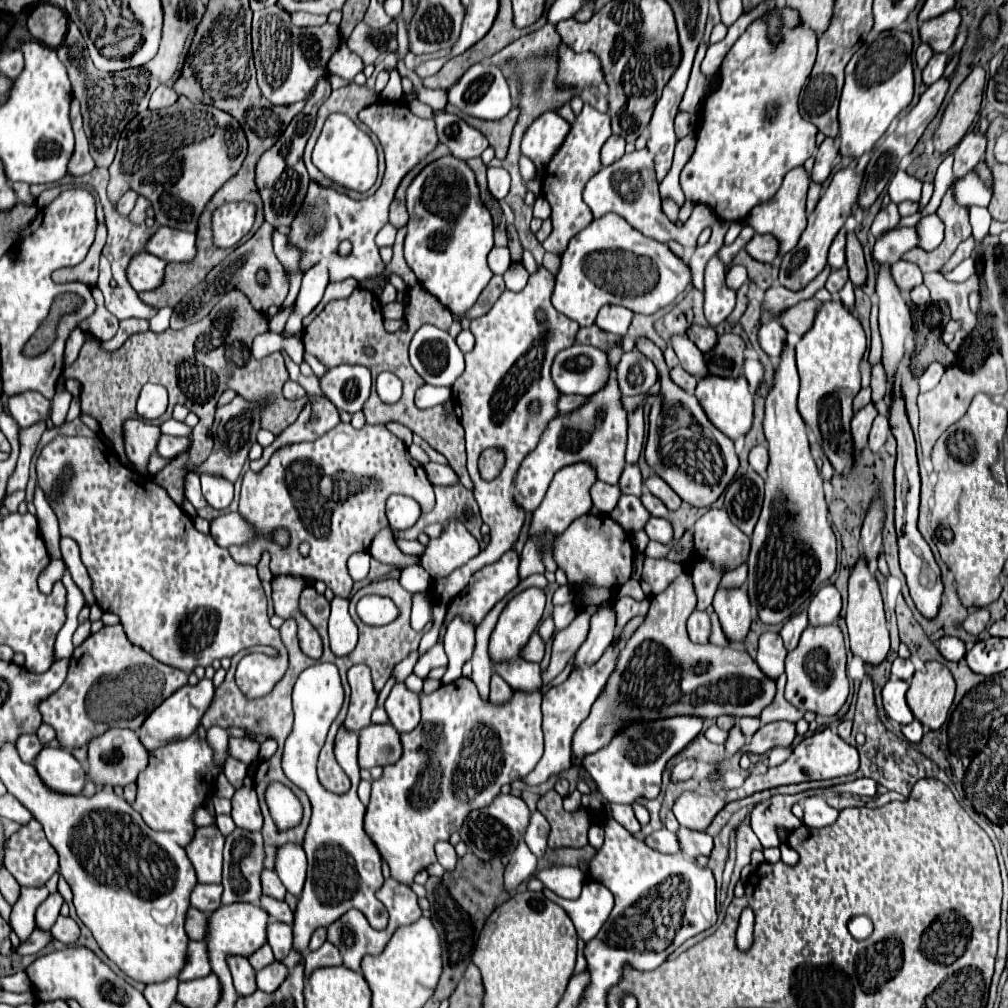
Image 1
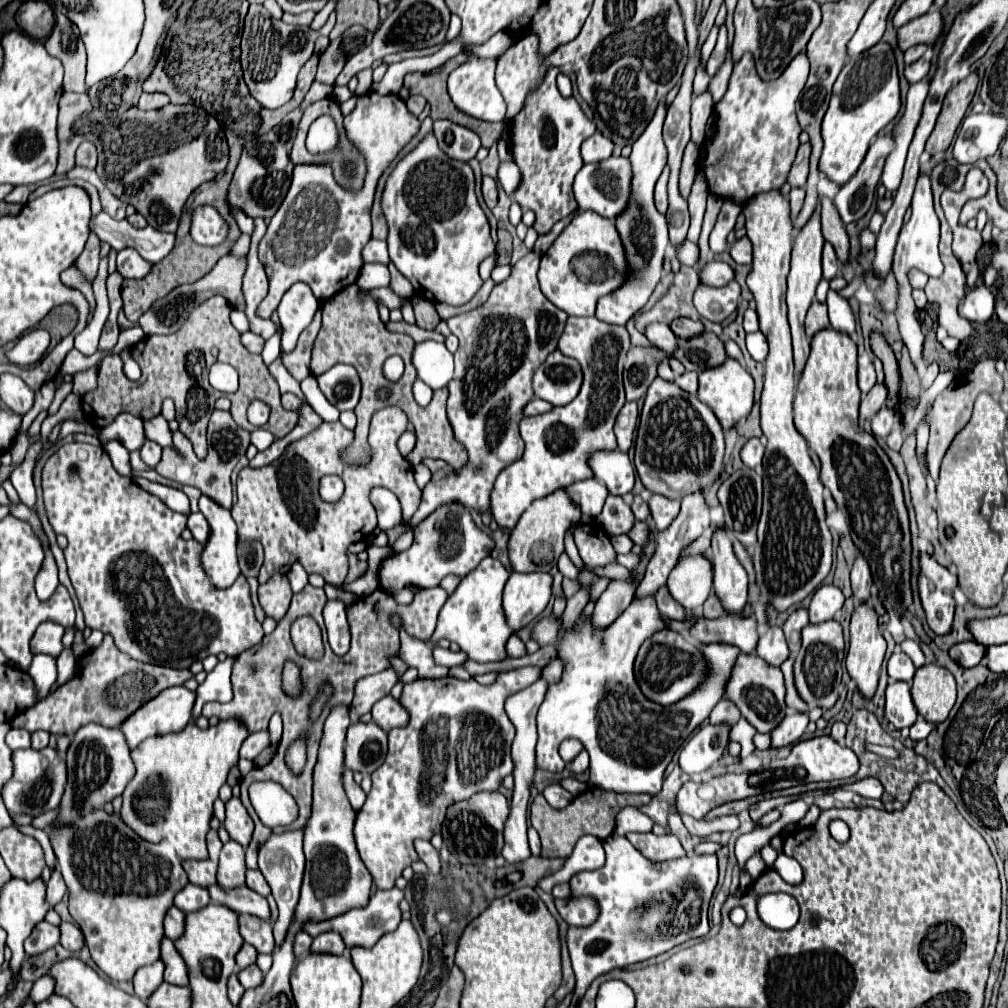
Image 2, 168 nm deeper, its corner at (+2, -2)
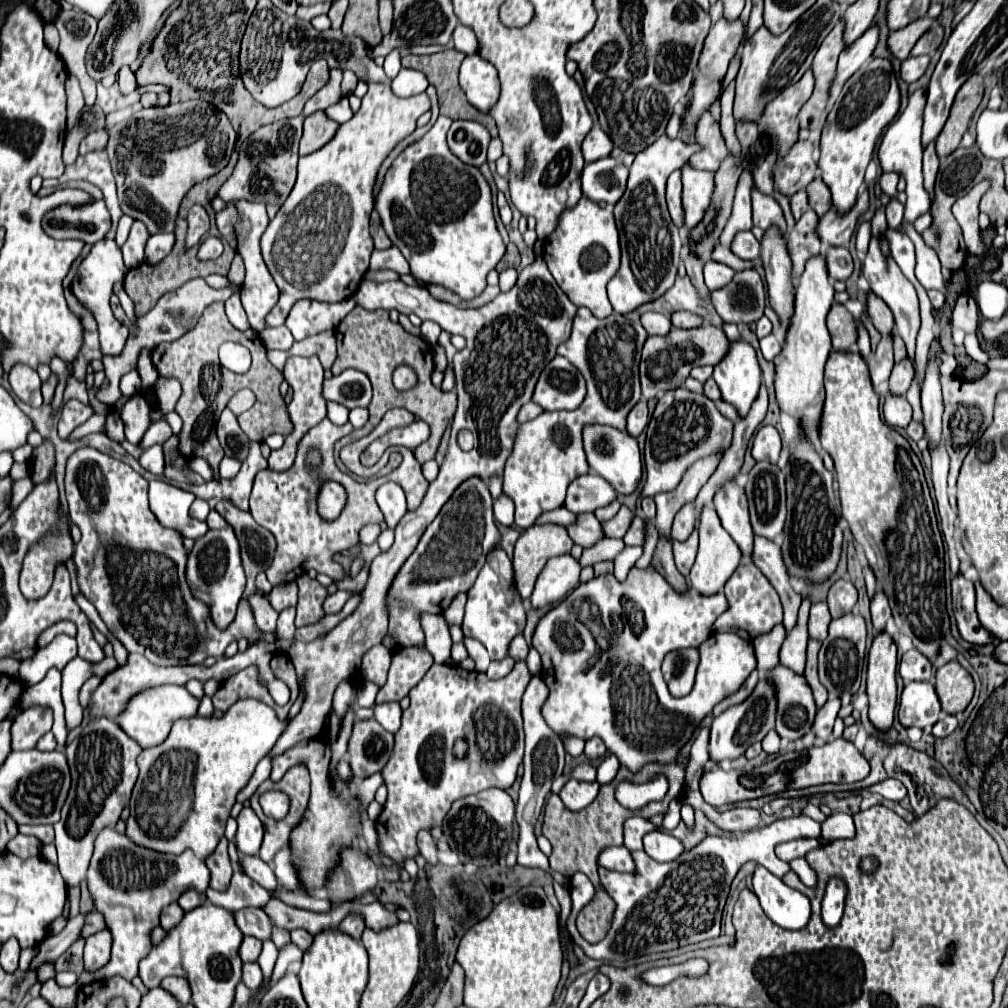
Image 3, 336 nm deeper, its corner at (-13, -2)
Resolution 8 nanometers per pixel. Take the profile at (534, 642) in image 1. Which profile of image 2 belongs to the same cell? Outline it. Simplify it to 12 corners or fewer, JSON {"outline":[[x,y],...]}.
{"outline":[[518,635],[506,643],[510,657],[524,657],[526,647]]}

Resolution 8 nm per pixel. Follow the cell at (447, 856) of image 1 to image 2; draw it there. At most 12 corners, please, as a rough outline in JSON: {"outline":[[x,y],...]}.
{"outline":[[418,839],[416,851],[430,873],[442,869],[438,849],[430,841]]}

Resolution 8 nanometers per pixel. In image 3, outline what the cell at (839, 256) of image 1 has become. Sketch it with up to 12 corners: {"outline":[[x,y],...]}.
{"outline":[[827,247],[831,281],[847,281],[853,261],[845,247]]}

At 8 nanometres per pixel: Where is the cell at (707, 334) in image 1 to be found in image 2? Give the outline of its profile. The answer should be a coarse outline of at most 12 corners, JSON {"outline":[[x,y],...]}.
{"outline":[[672,321],[670,329],[680,339],[692,339],[704,331],[700,321]]}

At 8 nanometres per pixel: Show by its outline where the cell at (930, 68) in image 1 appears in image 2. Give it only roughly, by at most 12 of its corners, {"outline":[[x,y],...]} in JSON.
{"outline":[[922,57],[904,69],[910,83],[924,79],[930,61]]}

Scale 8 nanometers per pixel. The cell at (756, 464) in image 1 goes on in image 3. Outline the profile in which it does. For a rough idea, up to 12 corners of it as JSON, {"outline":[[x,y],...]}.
{"outline":[[763,425],[753,439],[753,459],[777,463],[781,437]]}

